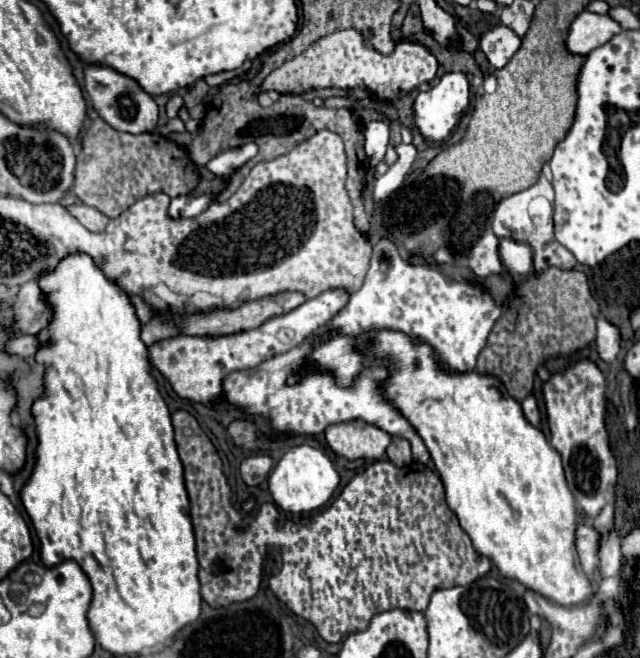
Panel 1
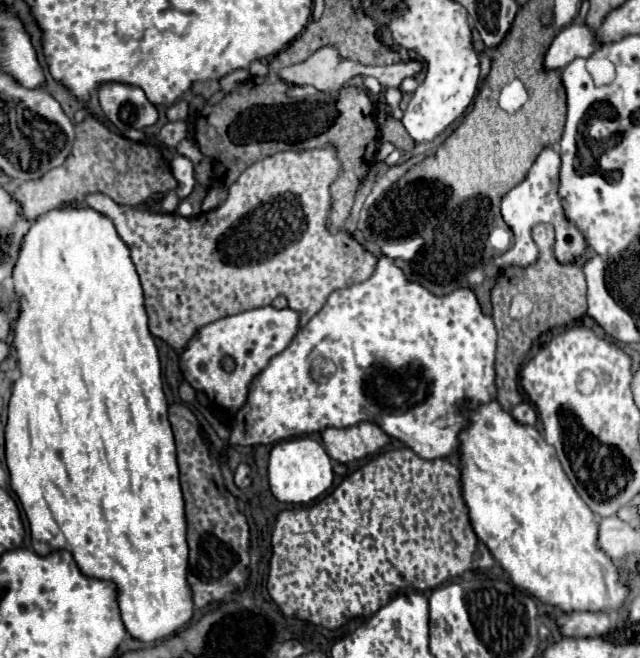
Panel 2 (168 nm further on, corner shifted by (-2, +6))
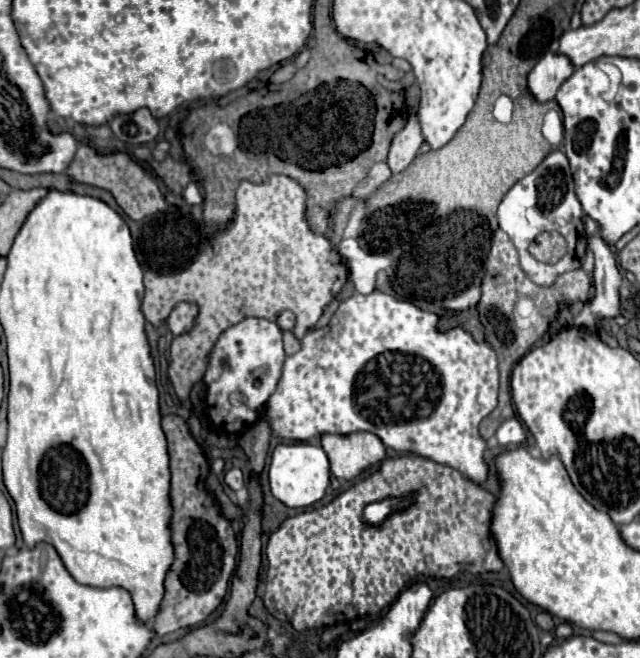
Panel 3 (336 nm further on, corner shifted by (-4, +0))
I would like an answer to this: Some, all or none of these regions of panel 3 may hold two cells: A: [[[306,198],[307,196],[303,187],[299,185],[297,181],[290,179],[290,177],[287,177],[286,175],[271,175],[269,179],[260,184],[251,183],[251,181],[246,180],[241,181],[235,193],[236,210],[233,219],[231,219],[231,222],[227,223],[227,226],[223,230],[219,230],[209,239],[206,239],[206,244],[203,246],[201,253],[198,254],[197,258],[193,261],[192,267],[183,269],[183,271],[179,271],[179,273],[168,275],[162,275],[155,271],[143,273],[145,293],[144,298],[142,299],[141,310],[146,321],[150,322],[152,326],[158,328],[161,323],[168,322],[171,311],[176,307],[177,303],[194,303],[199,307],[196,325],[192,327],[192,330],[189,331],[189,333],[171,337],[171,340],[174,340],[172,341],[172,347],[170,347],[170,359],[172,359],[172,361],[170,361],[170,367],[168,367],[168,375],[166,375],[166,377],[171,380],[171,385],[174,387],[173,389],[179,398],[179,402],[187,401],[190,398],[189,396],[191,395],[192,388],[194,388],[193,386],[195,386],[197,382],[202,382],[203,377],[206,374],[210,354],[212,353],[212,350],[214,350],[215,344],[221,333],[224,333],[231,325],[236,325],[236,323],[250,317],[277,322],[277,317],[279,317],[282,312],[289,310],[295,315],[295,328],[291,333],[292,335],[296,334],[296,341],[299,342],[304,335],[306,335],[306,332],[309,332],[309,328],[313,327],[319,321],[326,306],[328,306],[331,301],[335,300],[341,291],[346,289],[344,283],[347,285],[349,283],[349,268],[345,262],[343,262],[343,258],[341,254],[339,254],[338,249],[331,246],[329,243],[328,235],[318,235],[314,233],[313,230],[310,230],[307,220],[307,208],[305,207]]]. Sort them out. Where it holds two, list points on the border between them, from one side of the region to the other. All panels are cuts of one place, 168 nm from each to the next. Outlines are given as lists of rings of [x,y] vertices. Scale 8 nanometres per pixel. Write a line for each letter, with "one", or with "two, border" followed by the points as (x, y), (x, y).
A: one

